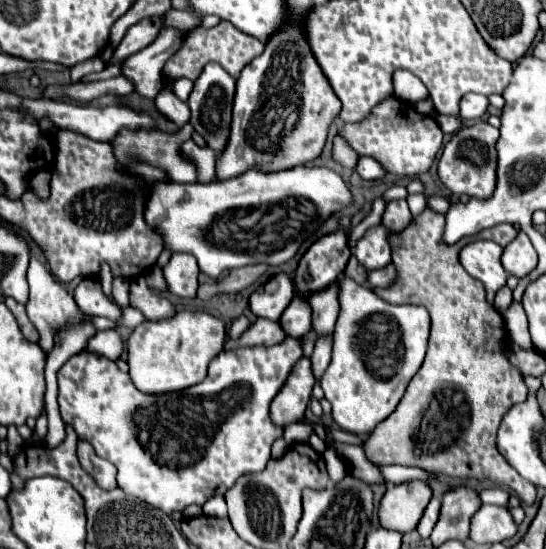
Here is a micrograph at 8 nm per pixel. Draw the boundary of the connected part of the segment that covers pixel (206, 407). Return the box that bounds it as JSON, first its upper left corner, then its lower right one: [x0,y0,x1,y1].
[59,338,303,514]

